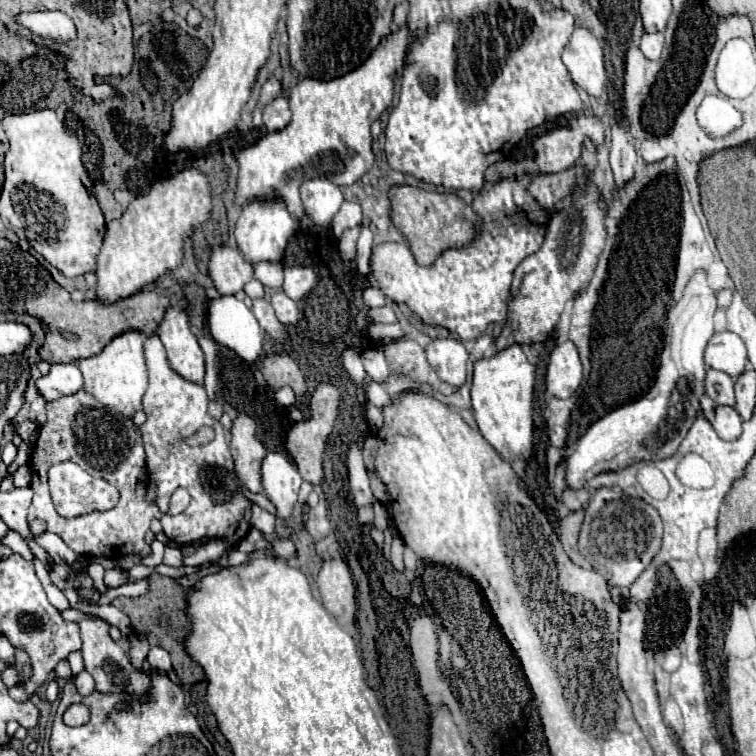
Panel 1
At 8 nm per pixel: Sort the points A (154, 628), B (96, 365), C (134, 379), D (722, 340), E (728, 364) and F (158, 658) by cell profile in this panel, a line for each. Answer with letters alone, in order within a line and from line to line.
A
B C
D E
F

